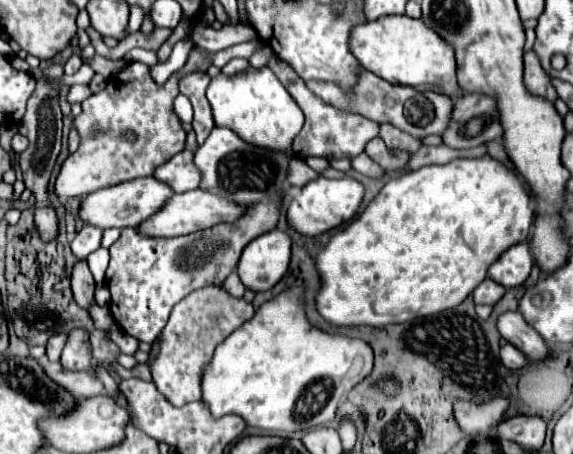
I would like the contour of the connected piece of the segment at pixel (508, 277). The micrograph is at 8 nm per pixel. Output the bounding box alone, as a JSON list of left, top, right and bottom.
[488,241,534,289]

